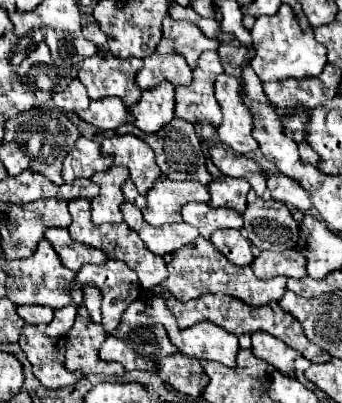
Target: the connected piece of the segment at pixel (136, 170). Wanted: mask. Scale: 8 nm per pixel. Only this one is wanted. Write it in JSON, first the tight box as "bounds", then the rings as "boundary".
{"bounds":[101,137,162,195],"boundary":[[[106,137],[101,144],[101,152],[103,155],[112,155],[114,165],[124,165],[130,169],[130,179],[134,181],[140,195],[146,195],[162,175],[152,149],[140,137]]]}

